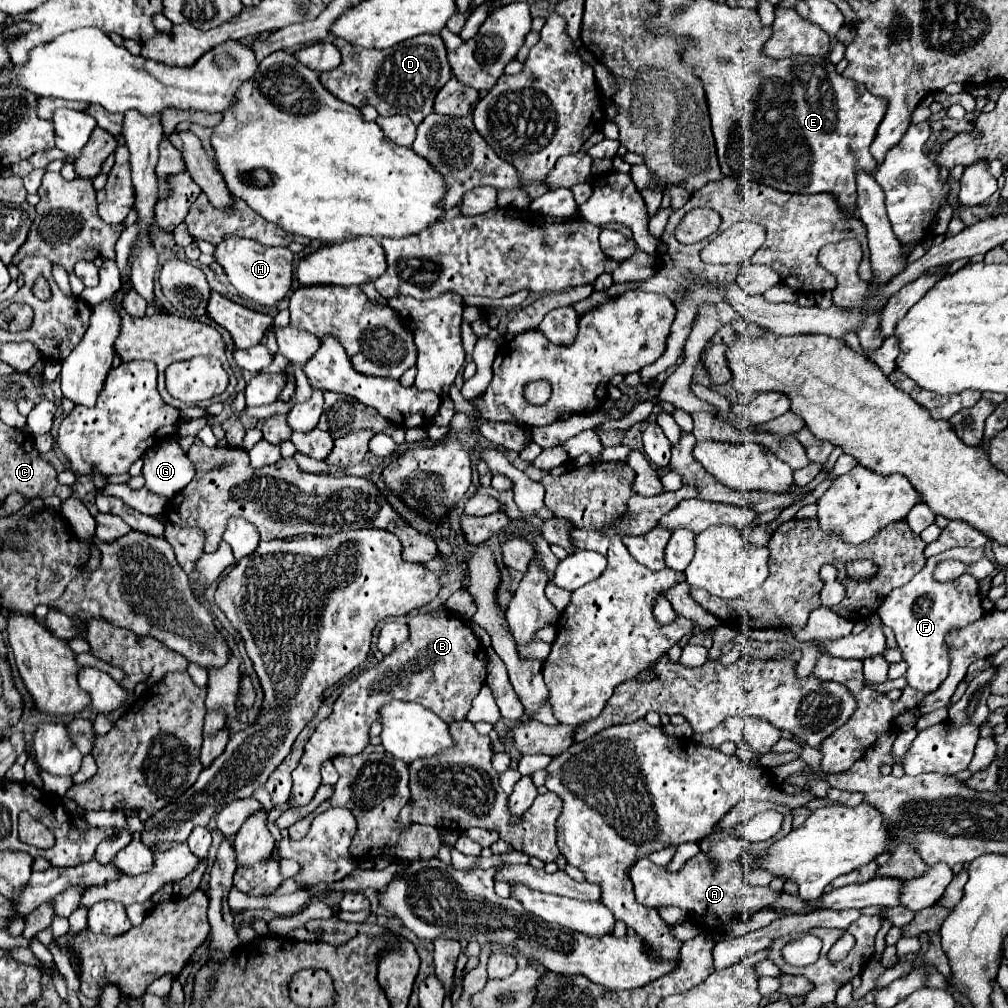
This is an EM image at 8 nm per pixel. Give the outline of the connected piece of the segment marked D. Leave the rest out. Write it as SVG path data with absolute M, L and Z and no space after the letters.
M419 35L389 47L389 51L371 51L371 63L365 65L365 69L357 63L355 47L349 41L333 39L333 45L341 49L343 63L333 71L319 73L319 81L329 93L339 97L343 103L355 105L357 109L373 105L379 115L407 115L415 125L419 125L433 111L433 101L439 89L451 79L447 49L441 35Z

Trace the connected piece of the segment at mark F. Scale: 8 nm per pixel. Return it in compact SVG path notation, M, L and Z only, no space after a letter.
M983 547L953 548L929 557L925 567L909 583L905 583L899 589L893 589L887 601L879 607L877 615L885 625L889 625L895 631L897 645L901 647L903 659L909 665L907 681L913 689L923 693L933 693L947 679L947 673L949 673L949 647L945 643L947 633L951 633L951 629L959 629L961 625L971 625L979 617L983 617L979 581L973 575L965 573L953 581L939 583L933 577L937 563L952 559L971 564L983 557L985 557Z

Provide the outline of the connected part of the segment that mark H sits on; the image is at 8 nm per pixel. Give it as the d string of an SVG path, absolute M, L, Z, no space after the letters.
M227 237L227 241L221 241L215 251L217 261L223 265L229 281L239 291L239 295L263 305L273 307L277 301L281 301L293 281L293 253L289 247L265 247L259 241L243 239L243 237Z

